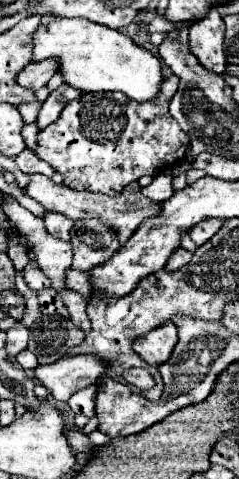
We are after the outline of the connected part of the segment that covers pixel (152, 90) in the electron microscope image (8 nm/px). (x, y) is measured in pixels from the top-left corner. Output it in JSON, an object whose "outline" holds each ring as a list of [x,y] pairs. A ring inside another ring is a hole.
{"outline":[[[56,18],[46,28],[40,26],[36,30],[32,60],[44,60],[48,56],[56,56],[60,60],[64,82],[82,92],[118,90],[134,102],[152,102],[156,100],[164,80],[158,56],[154,56],[144,46],[138,46],[120,30],[112,30],[84,18]]]}

